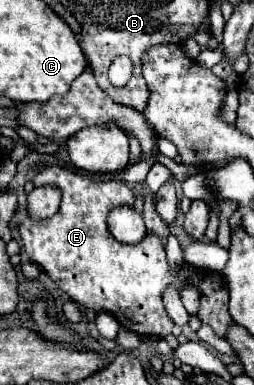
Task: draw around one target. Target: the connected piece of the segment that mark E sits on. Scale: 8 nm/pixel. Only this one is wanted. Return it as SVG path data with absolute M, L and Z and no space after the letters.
M46 166L44 170L40 170L34 176L34 184L42 186L42 184L58 184L62 188L62 204L58 208L58 212L54 214L54 222L34 222L34 228L22 228L22 244L24 250L28 254L28 258L36 264L40 264L46 274L78 304L94 310L94 312L110 312L114 314L114 318L126 328L132 330L136 334L142 336L160 336L164 338L166 334L172 332L172 320L164 308L162 302L162 294L170 284L176 286L196 286L200 292L200 308L198 308L198 318L202 324L208 324L210 328L214 328L214 332L220 338L226 338L226 330L232 326L232 318L228 314L228 290L224 284L224 276L220 272L214 270L206 270L206 268L194 268L190 264L176 264L170 266L166 252L164 252L164 244L158 236L154 236L152 232L148 232L142 238L142 244L122 244L118 242L106 226L106 210L110 210L110 202L102 202L98 204L98 194L102 196L104 192L98 192L98 188L112 188L116 192L124 192L124 188L116 182L92 182L72 170L60 168L60 166Z

